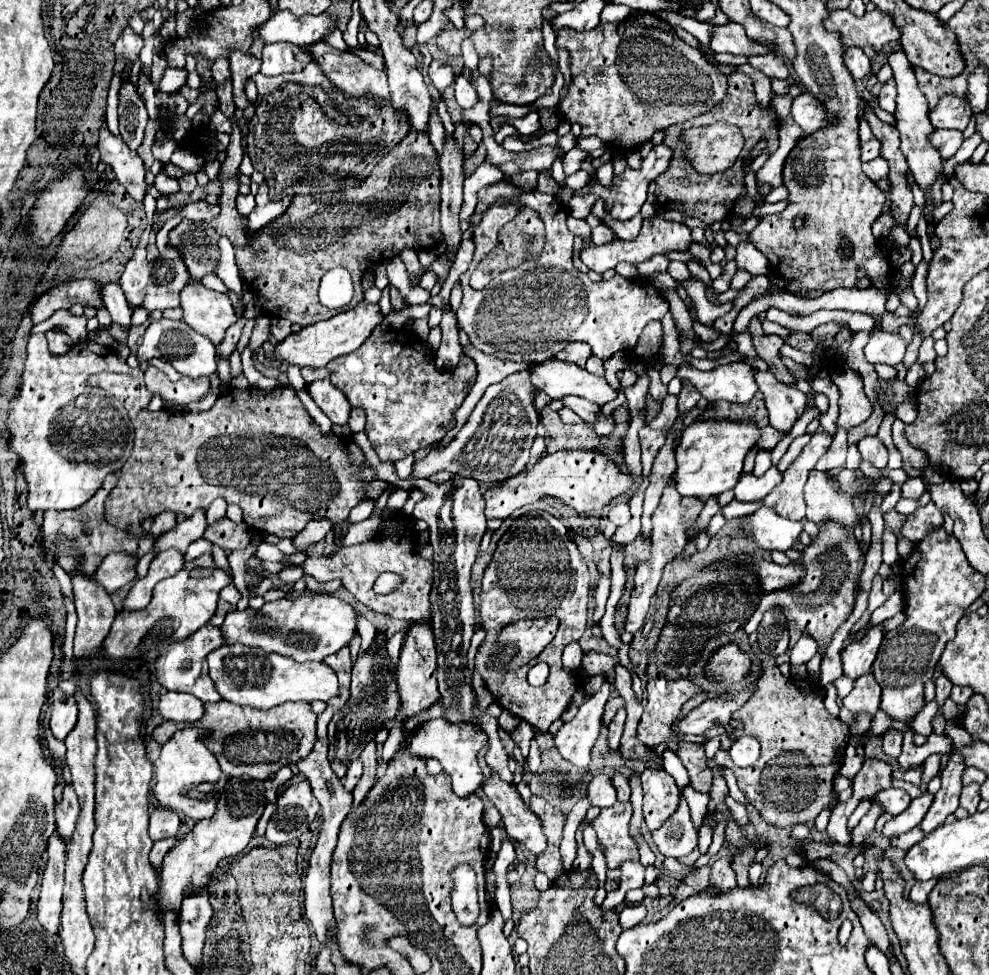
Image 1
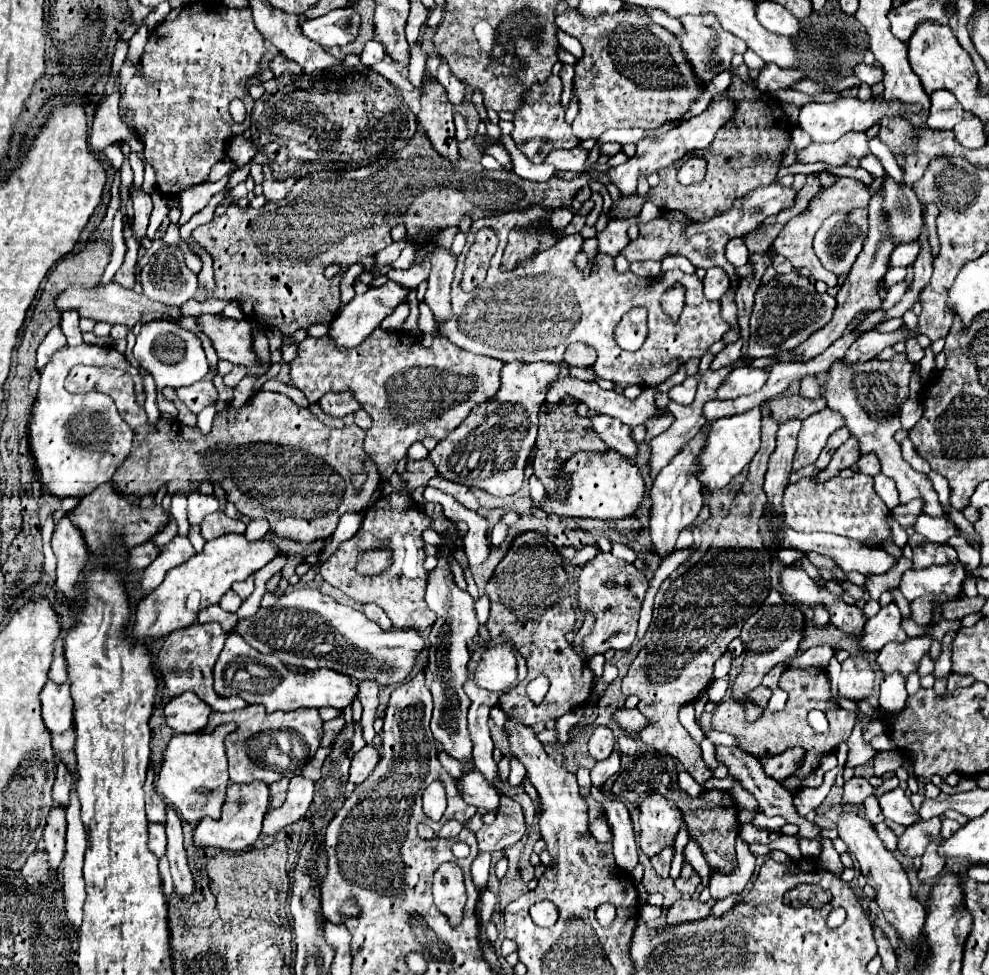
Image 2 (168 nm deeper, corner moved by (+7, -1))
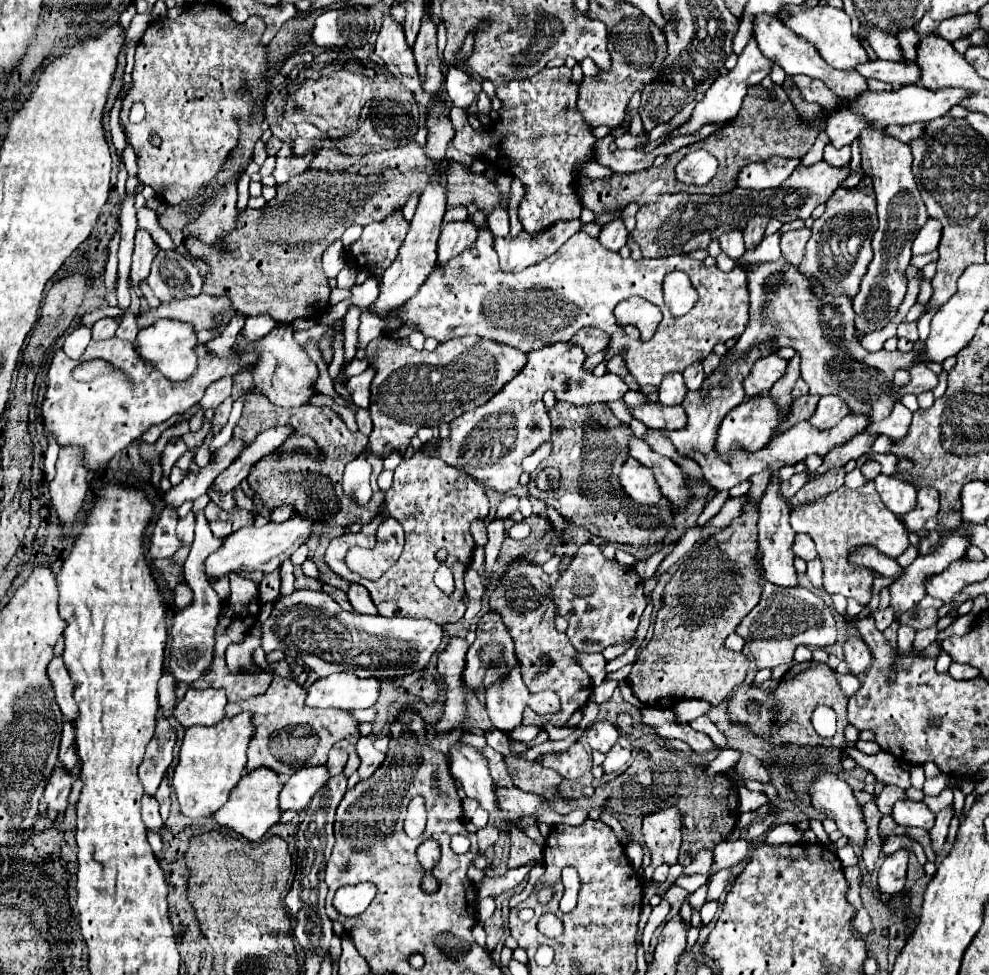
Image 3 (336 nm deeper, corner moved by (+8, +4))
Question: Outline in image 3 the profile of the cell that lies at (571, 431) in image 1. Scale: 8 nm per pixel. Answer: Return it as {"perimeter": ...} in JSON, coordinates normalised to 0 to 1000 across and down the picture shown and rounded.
{"perimeter":[[[563,412],[561,418],[555,421],[555,429],[559,468],[565,468],[565,501],[545,503],[541,492],[535,492],[535,507],[561,521],[571,533],[577,533],[616,556],[642,560],[666,556],[678,539],[678,523],[646,519],[626,501],[624,488],[630,470],[634,470],[634,447],[640,445],[636,437],[628,435],[612,414],[579,416],[575,412]]]}

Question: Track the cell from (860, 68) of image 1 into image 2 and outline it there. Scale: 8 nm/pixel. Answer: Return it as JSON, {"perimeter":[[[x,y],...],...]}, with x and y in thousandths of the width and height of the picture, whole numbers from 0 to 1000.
{"perimeter":[[[866,67],[863,69],[863,77],[872,83],[872,85],[878,85],[878,87],[886,87],[892,83],[894,79],[894,71],[892,69],[886,69],[886,67]]]}

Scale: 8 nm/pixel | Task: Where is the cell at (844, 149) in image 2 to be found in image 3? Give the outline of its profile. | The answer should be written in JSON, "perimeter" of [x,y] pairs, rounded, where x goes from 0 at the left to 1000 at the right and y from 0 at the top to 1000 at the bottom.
{"perimeter":[[[786,160],[769,168],[755,168],[755,172],[747,176],[745,191],[763,195],[786,193],[800,181],[804,172],[806,172],[806,162],[786,162]]]}

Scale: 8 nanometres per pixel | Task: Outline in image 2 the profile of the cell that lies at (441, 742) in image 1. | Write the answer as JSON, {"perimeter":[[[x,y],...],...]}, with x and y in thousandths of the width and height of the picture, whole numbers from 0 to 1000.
{"perimeter":[[[485,791],[467,795],[461,807],[467,811],[467,819],[473,826],[479,826],[491,832],[502,832],[506,828],[504,811],[497,805],[493,805],[493,801],[489,801],[489,795]]]}

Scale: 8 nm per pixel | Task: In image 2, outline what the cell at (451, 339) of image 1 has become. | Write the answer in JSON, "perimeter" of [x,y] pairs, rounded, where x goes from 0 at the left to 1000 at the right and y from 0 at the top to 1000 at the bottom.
{"perimeter":[[[441,253],[435,264],[435,284],[431,286],[431,311],[439,319],[441,329],[451,329],[455,323],[455,292],[459,286],[461,264],[451,253]]]}

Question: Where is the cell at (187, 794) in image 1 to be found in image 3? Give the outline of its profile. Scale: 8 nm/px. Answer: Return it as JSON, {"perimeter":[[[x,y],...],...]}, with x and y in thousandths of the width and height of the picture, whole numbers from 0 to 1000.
{"perimeter":[[[246,730],[238,736],[225,736],[217,745],[201,745],[187,749],[185,763],[181,769],[181,782],[175,790],[173,804],[179,814],[183,833],[195,841],[217,835],[230,821],[234,808],[248,794],[248,769],[254,755],[254,732]]]}

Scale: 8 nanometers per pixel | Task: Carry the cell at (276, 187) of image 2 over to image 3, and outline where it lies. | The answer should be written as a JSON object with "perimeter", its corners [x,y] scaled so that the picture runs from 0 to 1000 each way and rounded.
{"perimeter":[[[286,148],[282,158],[280,158],[280,168],[278,168],[278,174],[276,174],[276,181],[278,181],[280,189],[292,187],[296,181],[308,176],[312,172],[312,166],[316,164],[316,160],[321,160],[321,154],[310,156],[308,160],[296,160],[294,150]]]}

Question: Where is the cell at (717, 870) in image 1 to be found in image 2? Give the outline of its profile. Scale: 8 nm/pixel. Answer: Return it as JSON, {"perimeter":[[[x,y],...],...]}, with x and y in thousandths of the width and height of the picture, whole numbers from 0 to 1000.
{"perimeter":[[[706,922],[684,924],[675,932],[673,949],[688,949],[688,947],[696,947],[696,945],[708,945],[708,943],[718,938],[720,930],[722,930],[722,922],[718,922],[716,926],[708,926]]]}

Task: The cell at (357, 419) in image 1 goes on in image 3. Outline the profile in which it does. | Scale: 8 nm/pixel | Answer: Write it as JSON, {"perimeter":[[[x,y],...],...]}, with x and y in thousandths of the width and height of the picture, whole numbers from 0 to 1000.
{"perimeter":[[[361,421],[361,437],[363,437],[363,441],[369,445],[369,447],[373,447],[373,443],[375,443],[375,429],[373,429],[373,421]]]}

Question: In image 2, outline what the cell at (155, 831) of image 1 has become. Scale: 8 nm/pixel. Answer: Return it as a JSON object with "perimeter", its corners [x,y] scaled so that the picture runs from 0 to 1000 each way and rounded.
{"perimeter":[[[152,787],[148,803],[146,803],[146,811],[148,811],[148,836],[150,836],[150,842],[154,842],[154,844],[166,844],[166,840],[168,840],[168,824],[158,813],[156,799],[158,799],[158,791]]]}

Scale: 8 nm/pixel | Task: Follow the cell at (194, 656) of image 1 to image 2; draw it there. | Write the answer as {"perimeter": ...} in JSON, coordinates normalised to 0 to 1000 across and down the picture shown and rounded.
{"perimeter":[[[214,637],[214,639],[196,639],[192,643],[174,647],[168,655],[166,662],[160,670],[160,686],[162,686],[162,694],[166,698],[166,703],[170,705],[170,709],[174,713],[184,713],[188,709],[198,711],[204,719],[208,719],[216,729],[239,729],[251,723],[251,719],[245,719],[241,713],[239,715],[220,715],[214,707],[214,684],[218,682],[218,676],[226,664],[229,657],[229,649],[224,647],[222,639]]]}

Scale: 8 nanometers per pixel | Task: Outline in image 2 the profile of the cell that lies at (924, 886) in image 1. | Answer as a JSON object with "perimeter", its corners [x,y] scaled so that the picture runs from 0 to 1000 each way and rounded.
{"perimeter":[[[952,861],[938,865],[938,871],[932,877],[932,889],[928,893],[928,902],[932,906],[938,904],[938,902],[942,902],[942,899],[946,899],[954,891],[954,879],[950,879],[950,875],[946,875],[946,871],[950,869],[950,863]]]}

